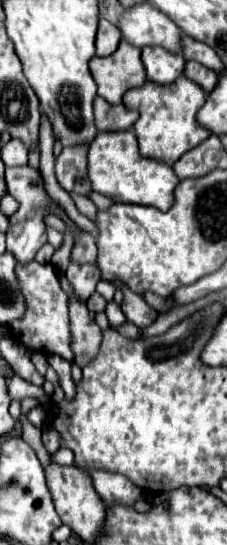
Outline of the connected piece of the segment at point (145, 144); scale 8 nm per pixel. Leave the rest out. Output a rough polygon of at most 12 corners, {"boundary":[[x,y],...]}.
{"boundary":[[183,75],[123,97],[139,151],[173,165],[211,135],[205,93]]}

